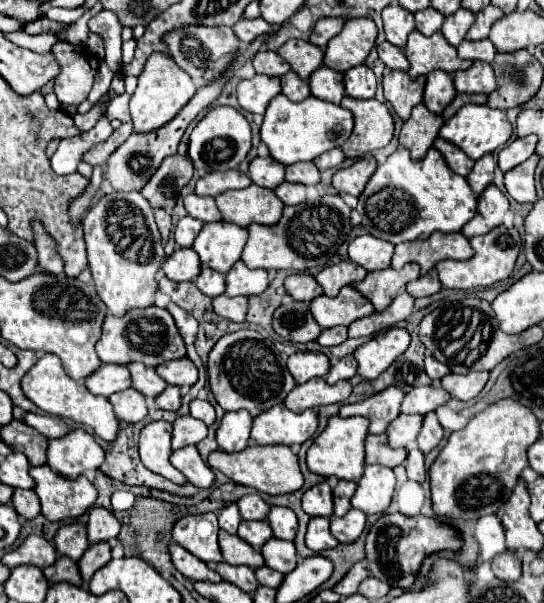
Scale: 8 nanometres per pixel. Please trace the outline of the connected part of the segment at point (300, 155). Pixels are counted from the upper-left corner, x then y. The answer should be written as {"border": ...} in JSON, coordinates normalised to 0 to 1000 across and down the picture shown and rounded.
{"border":[[[518,154],[507,158],[485,187],[485,204],[478,211],[478,227],[493,240],[496,257],[518,274],[537,274],[548,267],[574,267],[610,244],[629,244],[629,237],[647,224],[651,194],[625,174],[566,161],[559,167],[537,171]]]}

